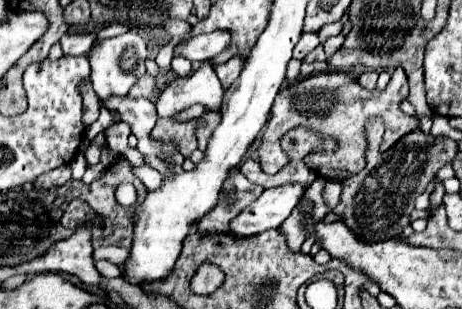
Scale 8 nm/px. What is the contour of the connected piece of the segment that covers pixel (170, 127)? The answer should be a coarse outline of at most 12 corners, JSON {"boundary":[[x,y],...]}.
{"boundary":[[159,118],[152,137],[172,141],[189,159],[198,149],[198,119]]}

